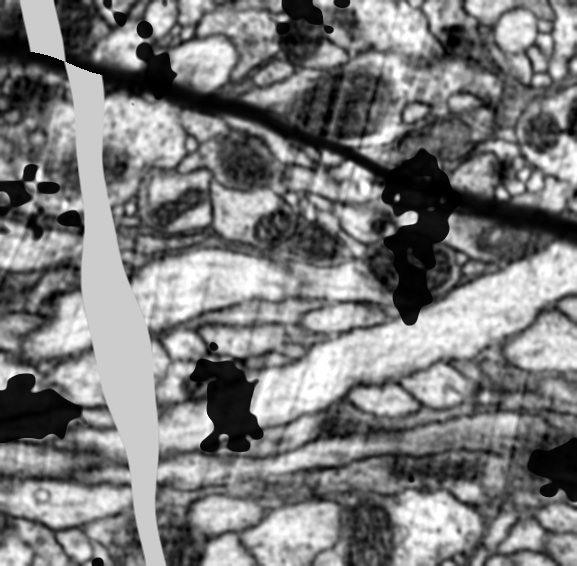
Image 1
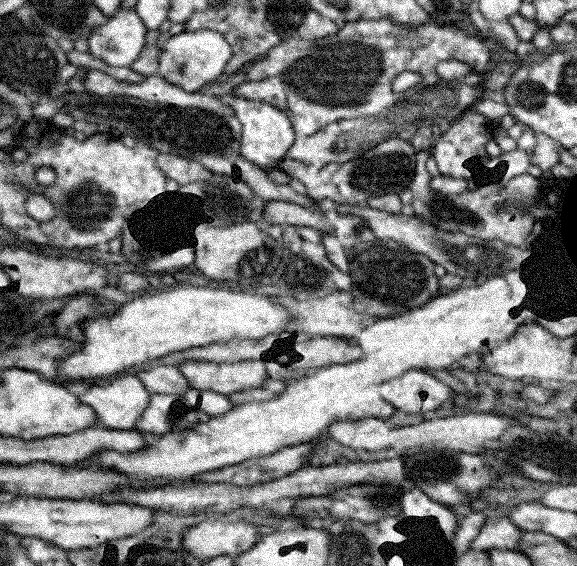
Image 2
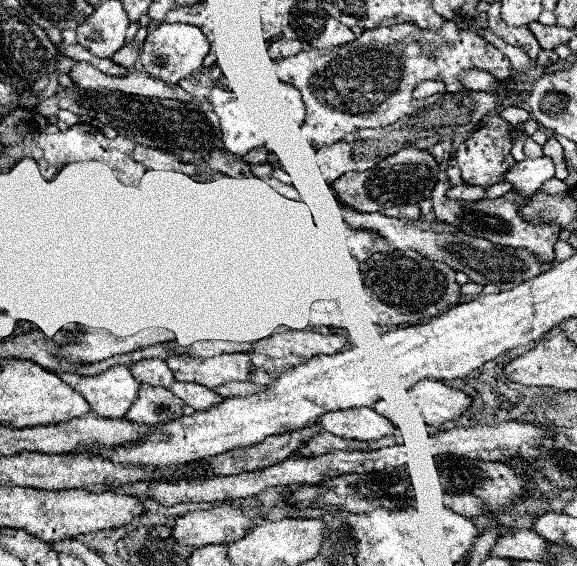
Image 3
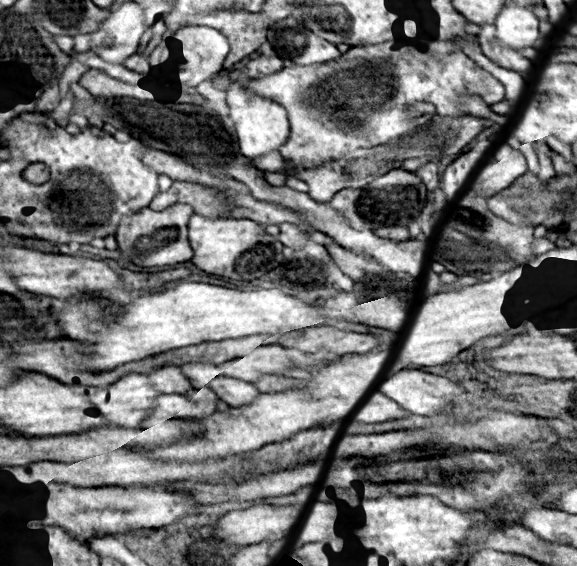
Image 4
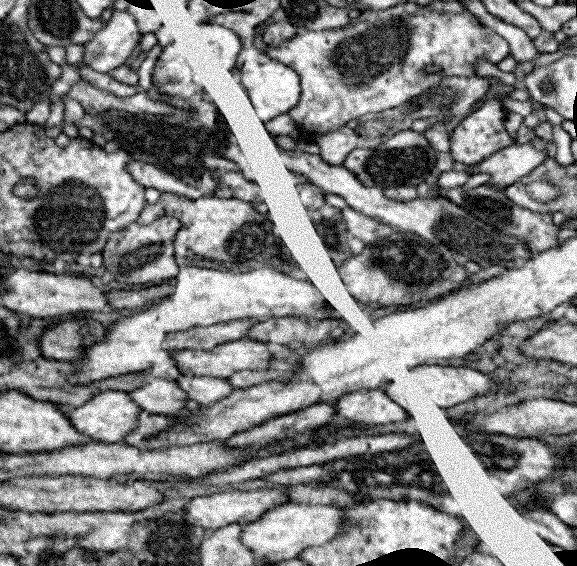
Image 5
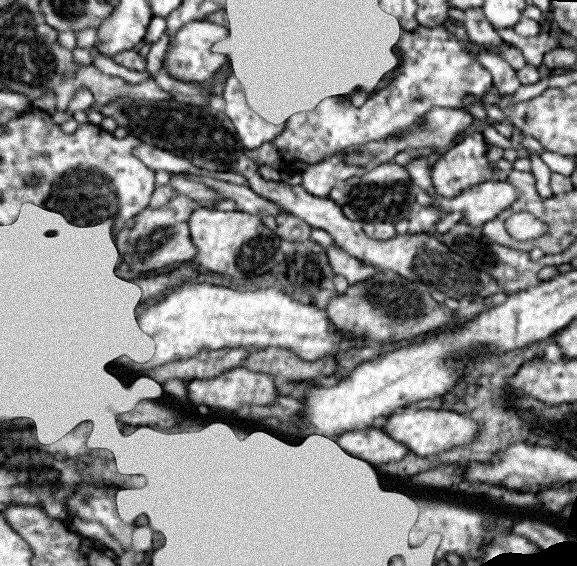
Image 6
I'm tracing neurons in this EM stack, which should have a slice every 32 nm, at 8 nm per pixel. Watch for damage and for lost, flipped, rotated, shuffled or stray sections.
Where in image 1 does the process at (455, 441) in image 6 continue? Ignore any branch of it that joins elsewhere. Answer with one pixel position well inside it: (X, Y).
(441, 386)

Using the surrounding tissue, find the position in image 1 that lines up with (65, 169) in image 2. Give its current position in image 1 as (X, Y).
(57, 132)

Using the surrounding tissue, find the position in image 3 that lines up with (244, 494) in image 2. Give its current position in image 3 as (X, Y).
(230, 484)

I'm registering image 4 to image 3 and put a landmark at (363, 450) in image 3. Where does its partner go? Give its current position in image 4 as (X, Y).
(368, 433)

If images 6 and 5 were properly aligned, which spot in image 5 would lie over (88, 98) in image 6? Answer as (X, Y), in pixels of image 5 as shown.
(79, 112)

